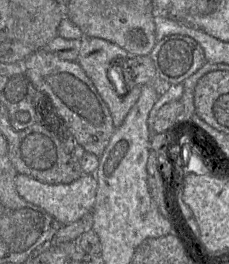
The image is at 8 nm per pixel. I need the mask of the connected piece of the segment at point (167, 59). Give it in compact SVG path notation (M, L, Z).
M169 35L157 41L149 56L162 85L183 83L206 63L199 43L184 35Z

